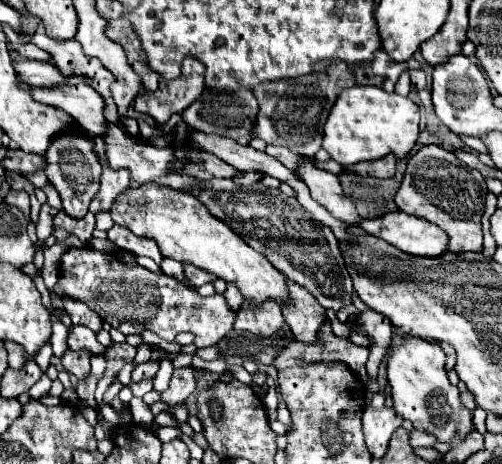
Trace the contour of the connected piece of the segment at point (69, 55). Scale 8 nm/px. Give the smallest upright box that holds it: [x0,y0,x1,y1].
[29,22,119,124]

